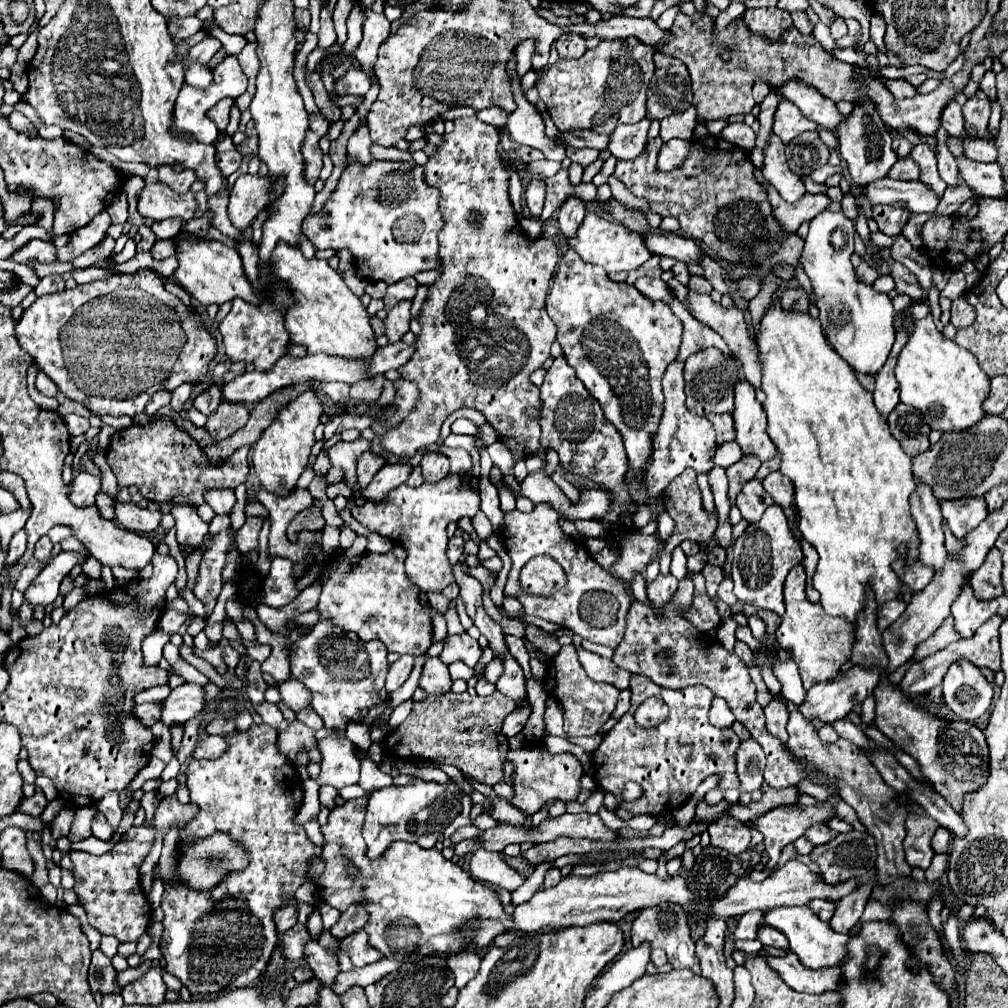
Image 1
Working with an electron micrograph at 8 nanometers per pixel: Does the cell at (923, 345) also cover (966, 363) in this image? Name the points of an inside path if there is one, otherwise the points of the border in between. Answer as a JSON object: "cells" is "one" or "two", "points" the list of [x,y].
{"cells":"one","points":[[942,363]]}

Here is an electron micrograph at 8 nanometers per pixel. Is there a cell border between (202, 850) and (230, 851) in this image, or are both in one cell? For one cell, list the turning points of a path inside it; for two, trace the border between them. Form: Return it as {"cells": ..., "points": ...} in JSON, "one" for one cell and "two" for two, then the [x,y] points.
{"cells":"one","points":[[216,847]]}

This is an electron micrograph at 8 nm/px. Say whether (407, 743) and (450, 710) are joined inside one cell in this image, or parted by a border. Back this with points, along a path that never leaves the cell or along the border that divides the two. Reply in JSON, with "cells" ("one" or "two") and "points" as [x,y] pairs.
{"cells":"one","points":[[436,735]]}

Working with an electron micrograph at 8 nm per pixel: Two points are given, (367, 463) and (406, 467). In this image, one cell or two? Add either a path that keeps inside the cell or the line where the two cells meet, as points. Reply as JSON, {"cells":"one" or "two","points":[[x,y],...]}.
{"cells":"two","points":[[361,489],[366,488],[378,473],[378,470],[383,468],[384,464],[388,462]]}

